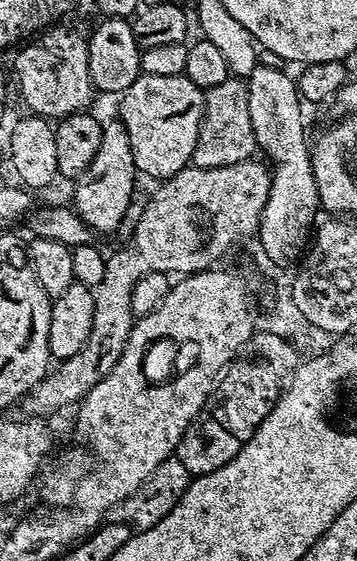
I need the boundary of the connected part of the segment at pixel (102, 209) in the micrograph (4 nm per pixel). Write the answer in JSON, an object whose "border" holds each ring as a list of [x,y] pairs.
{"border":[[[118,119],[105,122],[97,156],[73,186],[72,205],[76,214],[97,234],[116,230],[130,207],[136,179],[138,180],[138,172],[134,165],[133,150],[130,149],[130,139],[123,123]]]}

